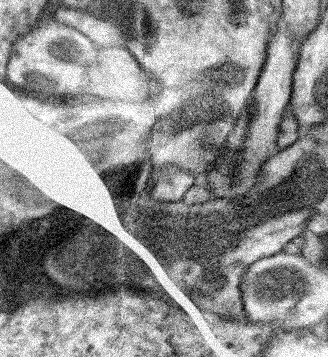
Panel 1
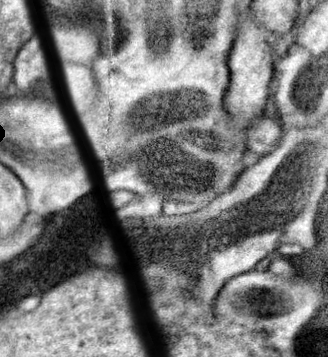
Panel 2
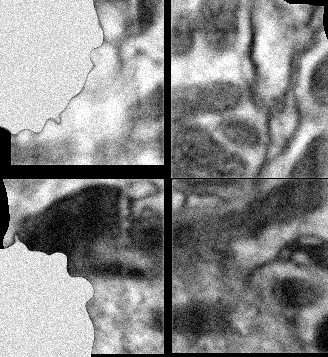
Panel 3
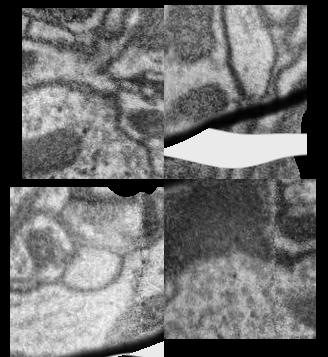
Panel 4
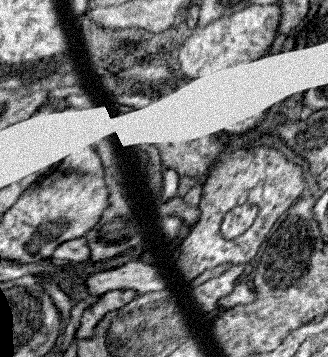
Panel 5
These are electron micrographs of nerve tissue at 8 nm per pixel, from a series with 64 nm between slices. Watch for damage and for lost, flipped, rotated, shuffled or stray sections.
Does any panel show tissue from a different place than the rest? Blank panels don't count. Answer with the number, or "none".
5

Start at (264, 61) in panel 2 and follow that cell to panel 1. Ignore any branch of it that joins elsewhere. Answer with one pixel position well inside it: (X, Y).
(256, 135)

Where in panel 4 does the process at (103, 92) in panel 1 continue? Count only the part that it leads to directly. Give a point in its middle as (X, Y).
(92, 268)

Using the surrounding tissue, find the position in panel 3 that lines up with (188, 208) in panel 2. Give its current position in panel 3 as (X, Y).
(210, 198)

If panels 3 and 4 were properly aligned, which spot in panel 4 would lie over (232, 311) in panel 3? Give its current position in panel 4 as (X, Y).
(78, 141)

